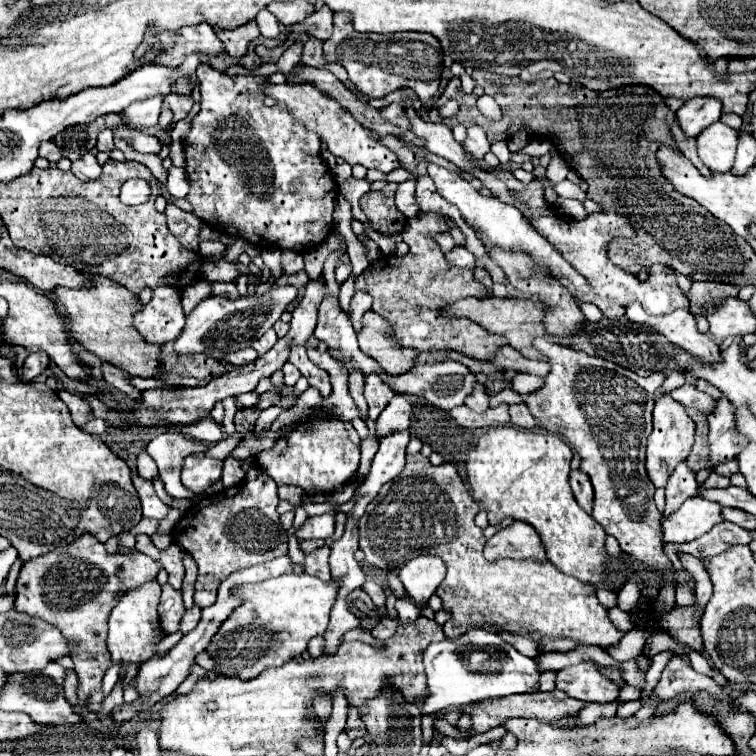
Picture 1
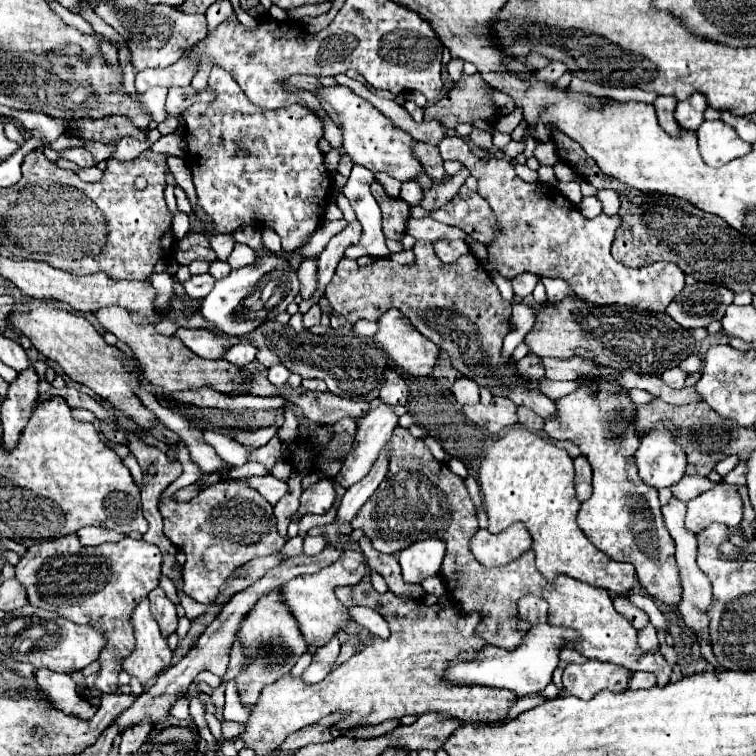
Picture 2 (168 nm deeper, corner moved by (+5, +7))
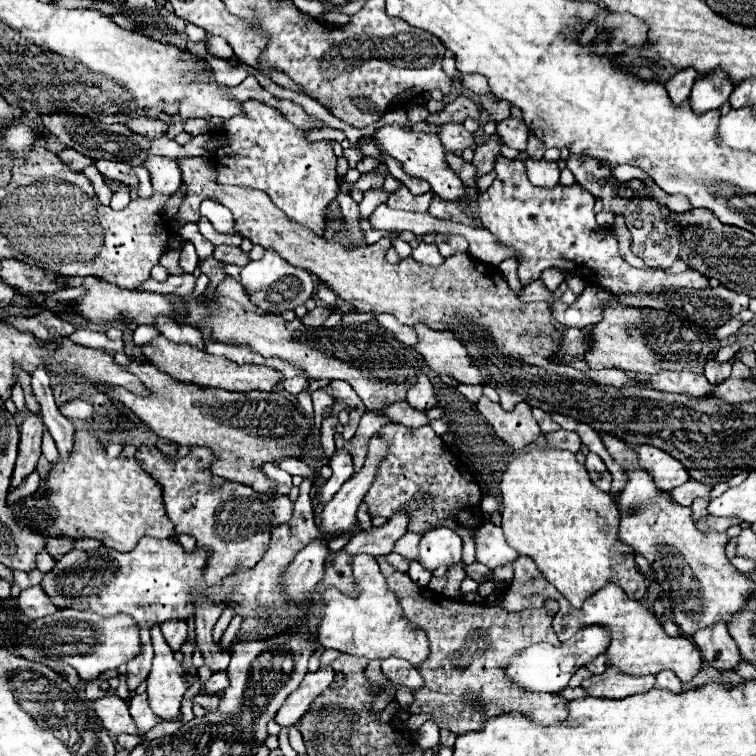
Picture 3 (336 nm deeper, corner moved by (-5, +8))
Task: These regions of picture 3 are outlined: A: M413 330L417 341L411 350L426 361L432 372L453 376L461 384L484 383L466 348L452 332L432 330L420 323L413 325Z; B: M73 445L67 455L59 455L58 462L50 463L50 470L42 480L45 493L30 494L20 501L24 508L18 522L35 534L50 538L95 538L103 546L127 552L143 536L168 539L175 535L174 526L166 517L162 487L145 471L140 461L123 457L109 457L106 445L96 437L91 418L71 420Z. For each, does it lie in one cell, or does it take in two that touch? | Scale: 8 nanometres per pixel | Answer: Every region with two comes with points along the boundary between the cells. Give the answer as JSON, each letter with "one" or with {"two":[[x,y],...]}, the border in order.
{"A":"one","B":"one"}

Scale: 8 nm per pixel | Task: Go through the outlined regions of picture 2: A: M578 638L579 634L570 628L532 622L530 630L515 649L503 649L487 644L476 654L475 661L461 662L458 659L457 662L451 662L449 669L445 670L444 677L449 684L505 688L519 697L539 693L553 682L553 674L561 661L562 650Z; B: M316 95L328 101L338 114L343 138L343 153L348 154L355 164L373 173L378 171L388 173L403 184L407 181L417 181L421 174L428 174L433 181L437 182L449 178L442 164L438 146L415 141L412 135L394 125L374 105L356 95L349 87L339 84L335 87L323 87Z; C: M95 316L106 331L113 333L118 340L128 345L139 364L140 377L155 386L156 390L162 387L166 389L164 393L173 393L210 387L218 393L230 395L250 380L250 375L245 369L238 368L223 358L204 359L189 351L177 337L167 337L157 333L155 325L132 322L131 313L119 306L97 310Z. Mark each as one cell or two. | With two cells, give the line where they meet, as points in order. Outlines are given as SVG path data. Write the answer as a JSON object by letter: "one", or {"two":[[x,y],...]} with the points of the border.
{"A":"one","B":{"two":[[416,141],[412,149],[413,153],[425,173]]},"C":"one"}

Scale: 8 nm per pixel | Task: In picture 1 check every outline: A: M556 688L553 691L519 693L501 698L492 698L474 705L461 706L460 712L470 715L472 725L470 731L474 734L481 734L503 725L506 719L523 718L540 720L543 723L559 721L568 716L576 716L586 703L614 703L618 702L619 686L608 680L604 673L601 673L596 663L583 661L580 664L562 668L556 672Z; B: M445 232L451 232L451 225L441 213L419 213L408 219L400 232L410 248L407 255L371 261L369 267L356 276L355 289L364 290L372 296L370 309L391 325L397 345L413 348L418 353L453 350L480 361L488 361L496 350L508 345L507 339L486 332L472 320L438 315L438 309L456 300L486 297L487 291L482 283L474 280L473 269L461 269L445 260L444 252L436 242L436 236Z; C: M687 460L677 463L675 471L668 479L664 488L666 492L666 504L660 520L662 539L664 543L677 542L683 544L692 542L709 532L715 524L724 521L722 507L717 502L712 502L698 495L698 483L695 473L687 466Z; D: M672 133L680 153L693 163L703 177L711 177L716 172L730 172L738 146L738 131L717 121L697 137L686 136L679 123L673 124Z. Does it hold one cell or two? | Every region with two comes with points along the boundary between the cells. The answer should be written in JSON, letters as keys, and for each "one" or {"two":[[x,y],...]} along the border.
{"A":{"two":[[556,688],[566,695],[586,702]]},"B":"one","C":{"two":[[697,495],[686,498],[677,508],[667,514],[663,513]]},"D":{"two":[[696,137],[697,155],[712,172]]}}

